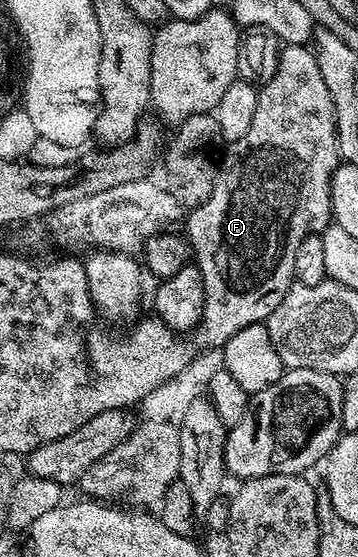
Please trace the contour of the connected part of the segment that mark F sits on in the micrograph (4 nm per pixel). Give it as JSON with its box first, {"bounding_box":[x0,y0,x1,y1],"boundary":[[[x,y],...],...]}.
{"bounding_box":[185,45,341,346],"boundary":[[[283,45],[279,51],[279,62],[273,79],[269,79],[269,83],[259,89],[257,115],[253,115],[253,127],[249,127],[249,131],[245,131],[245,135],[241,139],[232,141],[226,146],[225,152],[218,162],[216,181],[213,183],[213,191],[209,195],[208,201],[192,208],[185,217],[185,225],[187,221],[185,236],[191,247],[194,264],[199,266],[205,283],[203,316],[199,318],[193,330],[197,344],[223,346],[229,339],[233,339],[233,335],[237,335],[237,331],[241,331],[241,327],[266,322],[267,316],[274,311],[277,303],[281,303],[281,299],[285,299],[285,295],[291,290],[295,281],[293,255],[297,255],[297,247],[301,243],[301,239],[305,239],[310,233],[322,234],[323,230],[332,224],[331,177],[339,164],[341,164],[341,158],[339,156],[339,132],[335,122],[335,104],[329,95],[329,87],[325,87],[325,79],[321,79],[321,67],[317,63],[314,52],[307,45]]]}

